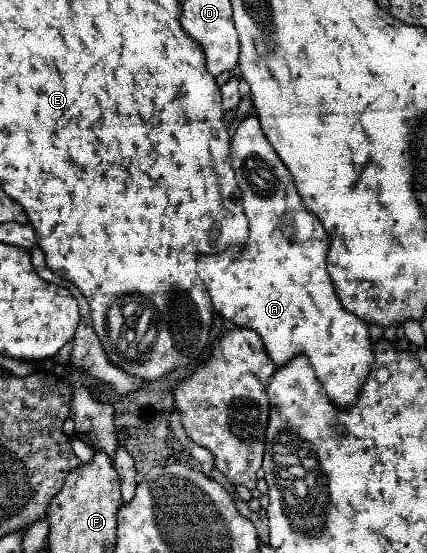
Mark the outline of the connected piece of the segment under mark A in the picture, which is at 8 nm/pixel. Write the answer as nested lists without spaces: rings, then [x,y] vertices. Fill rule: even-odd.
[[[247,116],[235,130],[231,138],[233,148],[233,170],[237,174],[239,188],[243,190],[243,202],[245,202],[245,214],[249,218],[249,240],[241,252],[241,258],[233,258],[233,248],[215,254],[215,256],[199,256],[199,276],[207,286],[207,292],[213,300],[215,310],[229,322],[233,322],[239,328],[249,328],[259,332],[267,354],[275,362],[275,366],[285,366],[291,358],[305,354],[315,370],[315,376],[323,384],[325,392],[329,394],[331,402],[337,404],[337,408],[351,408],[353,402],[357,402],[359,390],[369,376],[375,358],[373,358],[373,344],[369,338],[367,324],[347,312],[341,306],[341,300],[333,288],[333,280],[327,274],[325,258],[329,248],[329,236],[321,222],[313,216],[313,232],[305,240],[297,240],[295,232],[295,220],[291,220],[297,212],[305,210],[301,204],[301,198],[297,194],[289,194],[287,190],[295,190],[293,176],[289,174],[287,166],[281,162],[277,152],[271,148],[269,140],[265,138],[257,116]],[[271,194],[281,194],[277,198],[271,198]]]

